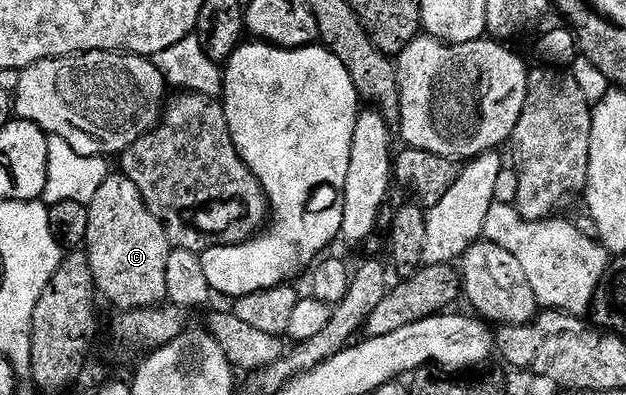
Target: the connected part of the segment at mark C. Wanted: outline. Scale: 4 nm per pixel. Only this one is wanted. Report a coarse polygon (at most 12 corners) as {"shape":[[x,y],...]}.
{"shape":[[113,172],[88,206],[86,252],[117,310],[168,301],[174,248]]}

